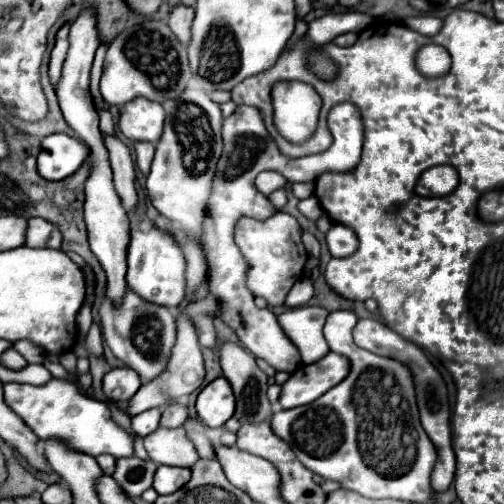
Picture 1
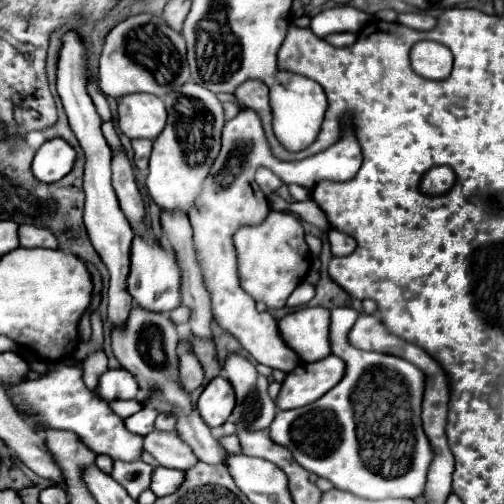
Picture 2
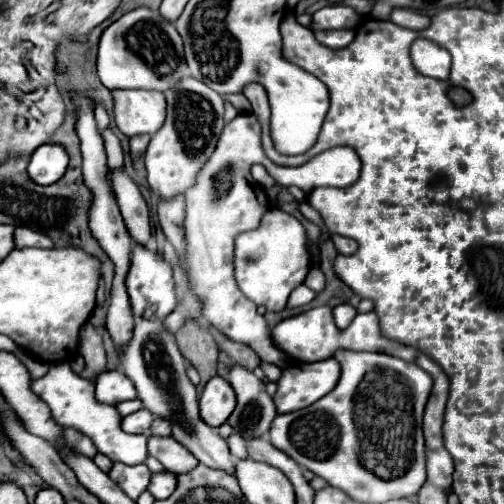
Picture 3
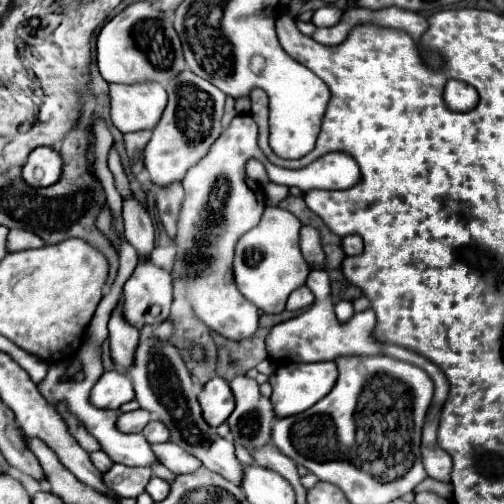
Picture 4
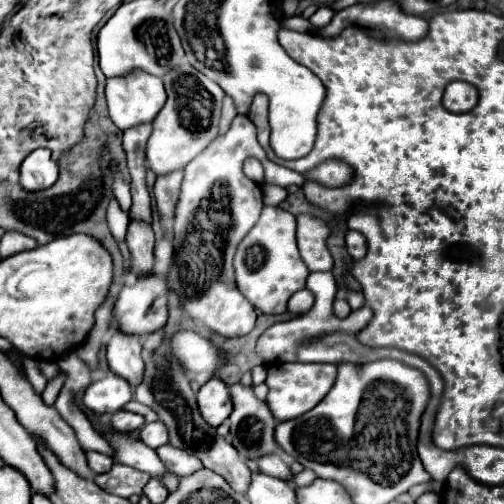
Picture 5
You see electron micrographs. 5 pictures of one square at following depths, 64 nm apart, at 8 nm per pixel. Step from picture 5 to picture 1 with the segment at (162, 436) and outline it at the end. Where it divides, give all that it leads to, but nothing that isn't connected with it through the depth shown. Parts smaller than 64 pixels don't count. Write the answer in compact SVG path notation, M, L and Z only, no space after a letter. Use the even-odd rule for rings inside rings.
M172 402L164 408L162 412L162 420L160 420L160 426L164 428L178 428L186 422L188 418L188 408L184 404L178 404L178 402Z

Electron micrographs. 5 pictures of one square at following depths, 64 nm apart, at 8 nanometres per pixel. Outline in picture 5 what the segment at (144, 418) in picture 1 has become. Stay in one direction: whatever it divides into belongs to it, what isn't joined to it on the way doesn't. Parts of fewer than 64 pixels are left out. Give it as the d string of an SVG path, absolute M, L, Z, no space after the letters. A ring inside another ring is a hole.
M120 410L116 414L112 414L112 426L118 430L118 432L132 432L132 430L138 430L146 424L144 416L140 414L134 414L134 412L126 412L126 410Z

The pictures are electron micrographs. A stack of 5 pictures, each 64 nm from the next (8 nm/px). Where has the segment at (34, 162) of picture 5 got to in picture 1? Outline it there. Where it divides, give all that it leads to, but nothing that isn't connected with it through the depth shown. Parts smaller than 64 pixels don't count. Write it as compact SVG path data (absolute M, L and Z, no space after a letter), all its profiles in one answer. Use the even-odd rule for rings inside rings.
M64 132L50 134L42 140L42 152L38 156L38 172L46 180L64 180L64 174L74 174L90 158L90 148Z

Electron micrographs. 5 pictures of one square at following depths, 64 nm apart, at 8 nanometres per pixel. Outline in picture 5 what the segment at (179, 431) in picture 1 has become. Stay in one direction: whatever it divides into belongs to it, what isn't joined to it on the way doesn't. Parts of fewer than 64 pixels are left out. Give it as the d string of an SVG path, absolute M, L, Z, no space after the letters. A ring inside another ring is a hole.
M164 444L164 446L156 448L156 454L164 462L164 466L170 472L174 472L176 476L188 476L202 468L202 464L200 464L200 460L196 460L196 456L190 456L188 452L174 448L172 444Z

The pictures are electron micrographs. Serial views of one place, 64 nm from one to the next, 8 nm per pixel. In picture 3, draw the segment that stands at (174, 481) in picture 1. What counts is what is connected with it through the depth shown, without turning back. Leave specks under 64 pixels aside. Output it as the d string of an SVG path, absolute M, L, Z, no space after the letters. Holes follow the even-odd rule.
M158 472L158 474L152 474L152 480L150 480L150 486L148 486L150 494L154 498L168 498L174 490L176 490L176 474L174 472Z

